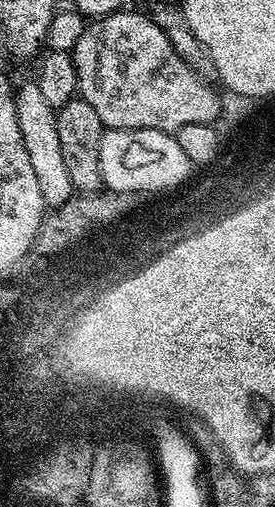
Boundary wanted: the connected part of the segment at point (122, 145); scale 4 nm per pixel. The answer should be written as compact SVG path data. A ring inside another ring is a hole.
M108 129L98 145L98 169L102 173L102 184L110 191L129 191L129 188L167 187L170 183L183 180L185 172L194 166L182 153L175 134L158 129Z

